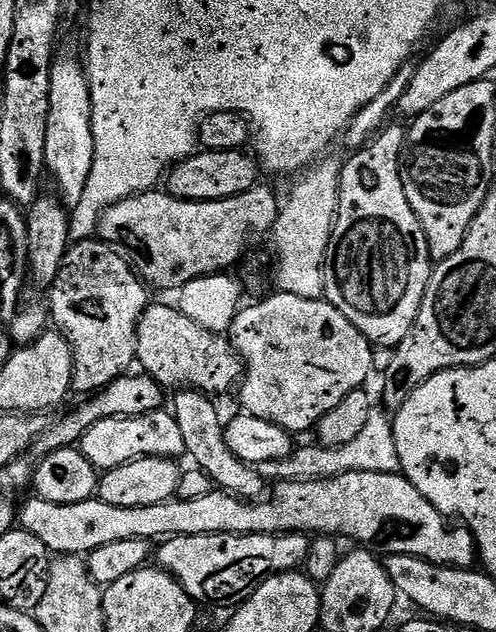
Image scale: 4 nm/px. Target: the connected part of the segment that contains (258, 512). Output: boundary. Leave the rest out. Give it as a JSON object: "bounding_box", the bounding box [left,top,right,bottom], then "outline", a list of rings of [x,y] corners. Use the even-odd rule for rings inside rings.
{"bounding_box":[17,471,477,569],"outline":[[[349,471],[347,474],[339,474],[333,478],[321,478],[313,481],[281,481],[274,488],[276,489],[272,491],[271,498],[269,498],[269,493],[266,499],[257,501],[243,501],[240,497],[235,497],[231,493],[212,491],[188,501],[172,499],[170,501],[162,501],[161,503],[153,503],[153,507],[113,507],[113,503],[105,503],[98,499],[58,505],[57,503],[49,503],[45,499],[38,497],[38,495],[31,495],[31,498],[24,505],[22,502],[18,506],[17,521],[24,531],[37,535],[37,539],[41,539],[41,543],[45,543],[47,550],[55,555],[86,555],[97,551],[97,547],[105,547],[105,543],[118,543],[120,539],[141,539],[142,541],[154,542],[156,540],[155,537],[166,539],[169,537],[184,537],[185,535],[209,535],[210,533],[305,533],[308,535],[340,535],[339,533],[344,533],[349,540],[355,541],[351,543],[358,543],[360,546],[372,551],[378,551],[383,555],[413,555],[417,559],[425,559],[434,565],[448,565],[454,569],[469,569],[476,564],[477,550],[475,548],[475,537],[470,529],[462,523],[456,523],[448,514],[442,513],[436,505],[429,503],[429,499],[425,499],[425,495],[421,495],[421,491],[417,491],[417,487],[413,487],[411,480],[403,476],[402,472]]]}

